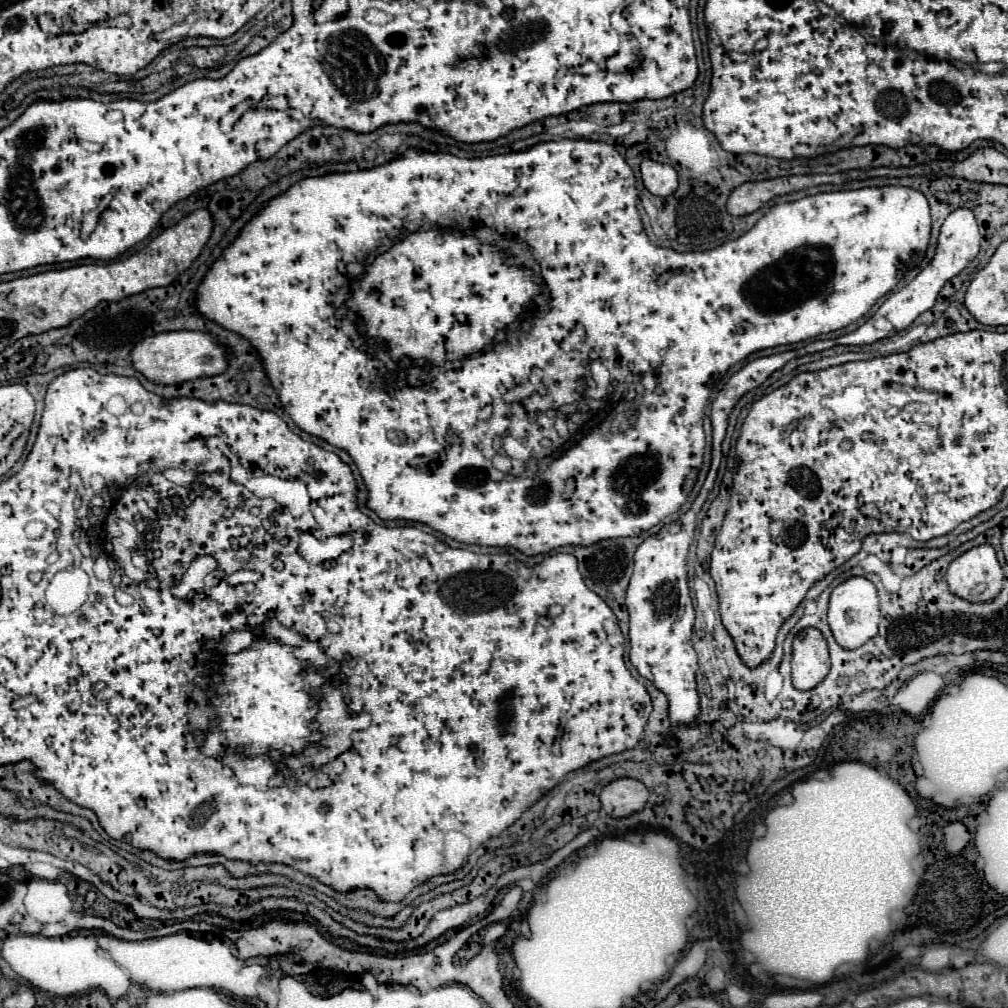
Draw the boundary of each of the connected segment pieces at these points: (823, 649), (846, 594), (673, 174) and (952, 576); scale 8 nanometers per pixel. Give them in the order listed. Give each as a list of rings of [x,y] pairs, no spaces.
[[[814,628],[798,634],[792,652],[792,686],[796,690],[812,690],[826,678],[828,670],[830,656],[822,634]]]
[[[854,576],[832,590],[830,608],[828,608],[828,624],[836,642],[842,648],[854,650],[866,644],[868,640],[872,640],[878,634],[878,622],[880,622],[878,594],[876,594],[876,586],[870,580]]]
[[[644,160],[640,170],[646,190],[656,196],[670,196],[678,188],[678,172],[670,164]]]
[[[990,544],[964,552],[946,572],[950,592],[976,604],[992,602],[1002,590],[1002,578],[1002,568]]]

